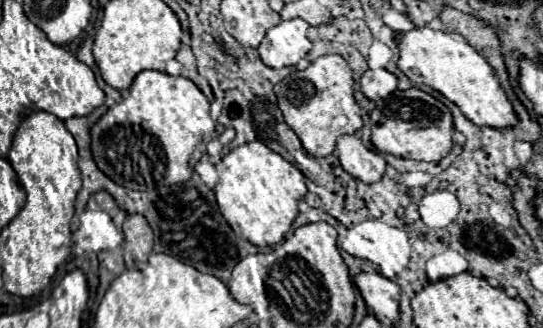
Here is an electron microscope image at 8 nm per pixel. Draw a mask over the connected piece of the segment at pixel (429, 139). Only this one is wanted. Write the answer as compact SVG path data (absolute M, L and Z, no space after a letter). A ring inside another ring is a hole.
M415 87L407 91L395 91L391 97L379 101L377 109L371 113L371 143L377 151L391 153L401 159L439 161L447 157L453 149L451 133L451 111L441 101Z

